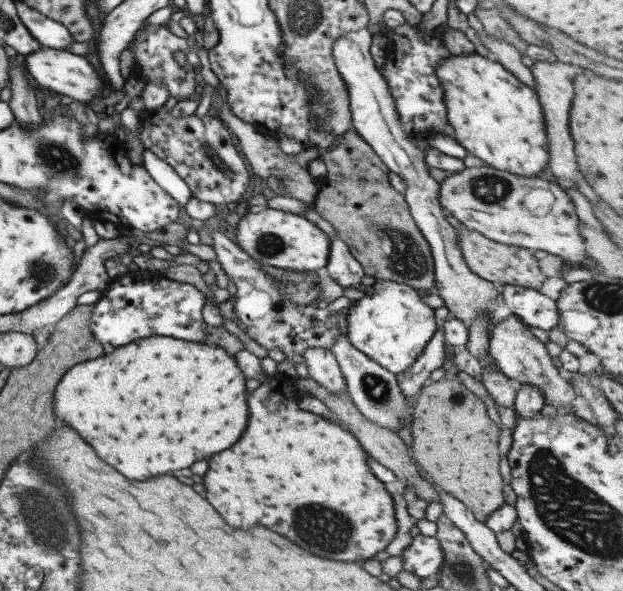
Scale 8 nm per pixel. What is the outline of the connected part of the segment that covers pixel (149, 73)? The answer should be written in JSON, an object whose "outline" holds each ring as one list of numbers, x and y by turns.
{"outline":[[144,21,136,32,136,35,133,36,133,40,129,46,132,49,132,54,134,54,135,68,131,74,132,77,135,76,146,83,156,82,156,84,162,84,168,90,169,98,176,98,178,103,187,100,190,101,192,94,196,90,198,68,190,64,180,66,172,55,176,51,186,51,186,39,178,38,178,36,172,34,163,25,152,25]]}

